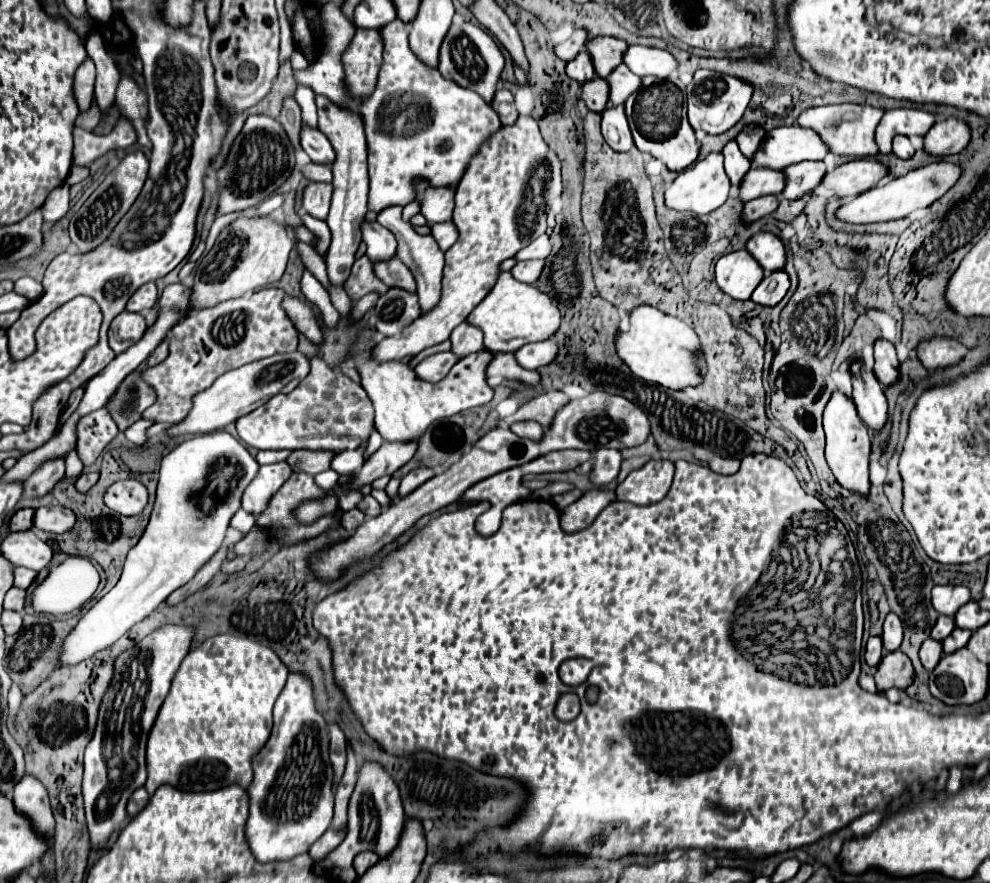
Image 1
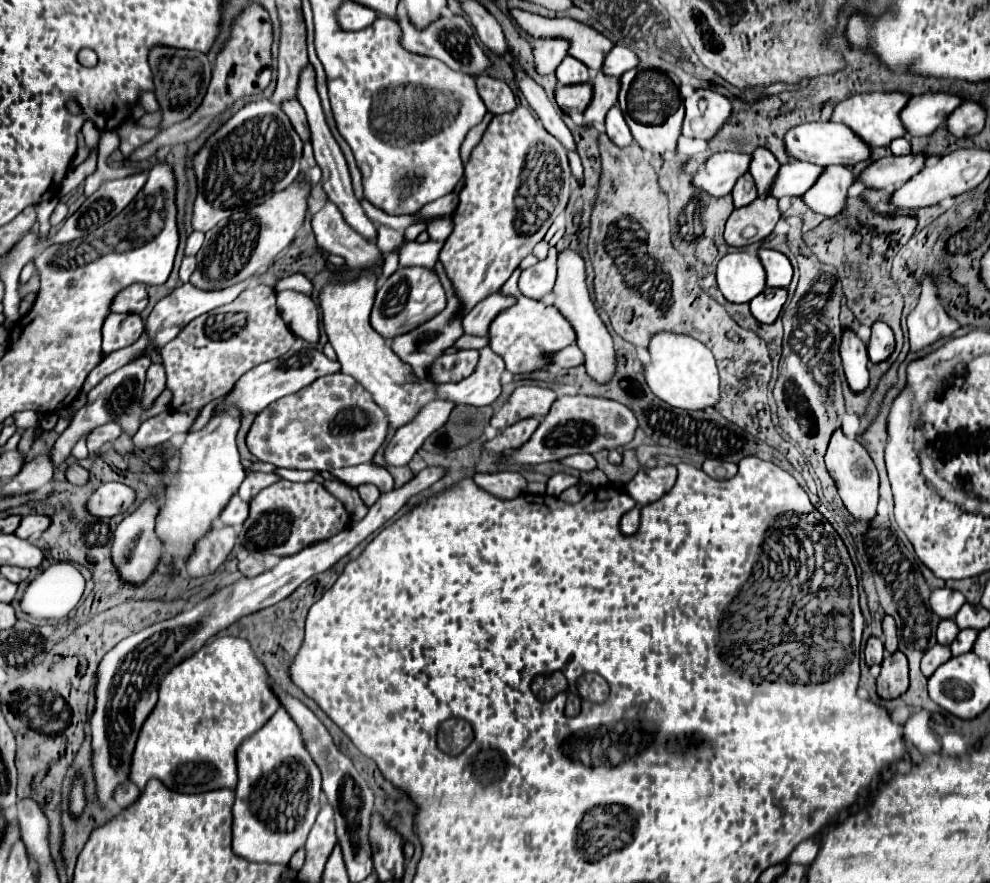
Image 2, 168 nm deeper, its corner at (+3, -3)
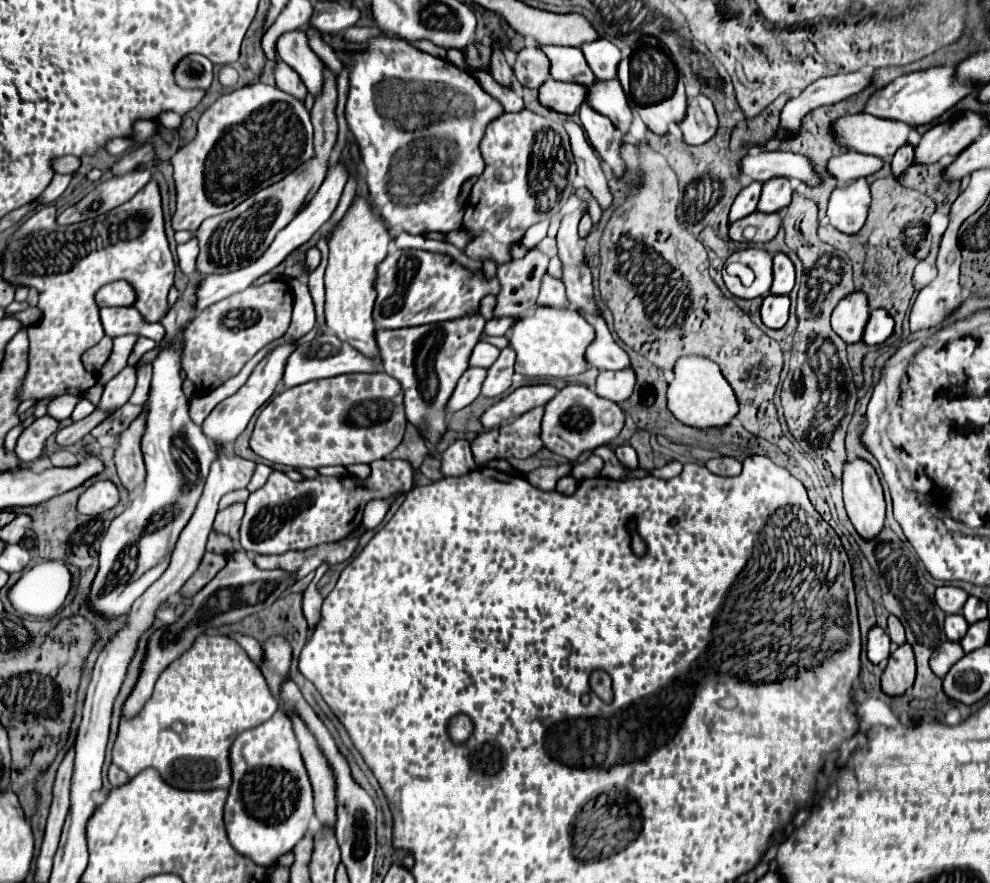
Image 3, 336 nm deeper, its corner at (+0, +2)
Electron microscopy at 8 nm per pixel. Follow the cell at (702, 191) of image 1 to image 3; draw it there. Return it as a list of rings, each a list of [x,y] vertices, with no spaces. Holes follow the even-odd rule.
[[[752,151],[752,153],[746,153],[746,155],[740,159],[738,167],[740,167],[740,173],[742,173],[742,175],[750,177],[750,181],[760,181],[760,183],[764,183],[764,181],[768,181],[768,179],[772,179],[772,177],[784,175],[784,177],[788,177],[788,179],[800,179],[800,181],[804,181],[804,183],[808,183],[808,185],[816,185],[816,183],[818,183],[818,175],[812,171],[810,161],[808,161],[804,155],[792,155],[792,153],[788,153],[788,151]]]

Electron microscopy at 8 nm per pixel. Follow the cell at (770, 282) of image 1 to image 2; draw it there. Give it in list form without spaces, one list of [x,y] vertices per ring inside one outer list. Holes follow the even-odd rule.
[[[767,288],[761,292],[761,296],[751,300],[751,312],[761,324],[773,324],[787,300],[785,288]]]

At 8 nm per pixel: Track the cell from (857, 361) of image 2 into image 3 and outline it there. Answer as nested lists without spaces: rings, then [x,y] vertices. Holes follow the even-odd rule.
[[[856,291],[836,305],[832,313],[832,329],[844,339],[846,345],[854,345],[862,341],[868,317],[870,309],[866,303],[866,295]]]

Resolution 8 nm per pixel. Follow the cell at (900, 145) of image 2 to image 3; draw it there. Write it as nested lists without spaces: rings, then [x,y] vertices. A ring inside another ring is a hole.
[[[906,143],[904,147],[900,147],[900,151],[896,151],[896,155],[892,157],[892,173],[894,173],[894,177],[902,175],[912,165],[912,157],[914,157],[914,145],[912,143]]]

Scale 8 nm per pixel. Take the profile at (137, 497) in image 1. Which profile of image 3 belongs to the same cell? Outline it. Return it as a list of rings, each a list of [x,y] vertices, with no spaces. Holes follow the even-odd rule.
[[[96,481],[78,499],[78,511],[84,515],[100,515],[118,505],[120,493],[112,481]]]

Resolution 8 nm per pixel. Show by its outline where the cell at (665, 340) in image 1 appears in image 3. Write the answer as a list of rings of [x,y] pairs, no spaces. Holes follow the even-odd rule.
[[[684,355],[674,363],[674,377],[668,383],[666,397],[668,409],[676,415],[676,419],[700,429],[726,425],[738,411],[736,395],[724,379],[720,367],[710,359],[704,359],[704,355]]]

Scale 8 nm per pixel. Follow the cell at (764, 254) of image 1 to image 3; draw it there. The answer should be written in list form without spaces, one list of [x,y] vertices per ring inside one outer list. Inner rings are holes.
[[[774,253],[774,283],[770,293],[788,295],[794,287],[794,265],[788,255]]]

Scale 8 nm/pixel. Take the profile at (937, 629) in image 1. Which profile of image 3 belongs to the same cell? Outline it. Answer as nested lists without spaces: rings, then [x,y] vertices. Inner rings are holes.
[[[960,613],[946,617],[944,633],[946,633],[946,637],[950,641],[960,641],[966,635],[966,631],[968,631],[968,623],[966,623],[966,619]]]

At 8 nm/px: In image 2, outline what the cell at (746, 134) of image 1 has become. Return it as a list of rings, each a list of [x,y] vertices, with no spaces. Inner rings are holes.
[[[765,148],[755,150],[751,156],[753,156],[751,176],[755,178],[757,192],[759,192],[761,198],[763,198],[763,196],[769,196],[771,186],[773,186],[773,182],[775,182],[775,176],[777,176],[781,164],[779,164],[777,158],[775,158],[769,150],[765,150]]]

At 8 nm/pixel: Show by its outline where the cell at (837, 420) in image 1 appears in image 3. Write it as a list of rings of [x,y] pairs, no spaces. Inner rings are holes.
[[[846,457],[844,461],[844,473],[842,473],[842,489],[844,489],[844,503],[848,517],[856,531],[864,539],[872,539],[880,533],[884,527],[884,517],[886,517],[886,503],[884,503],[884,489],[880,483],[880,477],[876,469],[860,457]]]

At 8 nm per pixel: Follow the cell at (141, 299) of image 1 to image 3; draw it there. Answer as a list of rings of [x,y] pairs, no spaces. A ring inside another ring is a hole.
[[[114,281],[114,283],[108,283],[106,287],[102,287],[98,293],[96,293],[96,303],[100,307],[128,307],[128,305],[134,305],[136,301],[136,291],[130,283],[126,281]]]

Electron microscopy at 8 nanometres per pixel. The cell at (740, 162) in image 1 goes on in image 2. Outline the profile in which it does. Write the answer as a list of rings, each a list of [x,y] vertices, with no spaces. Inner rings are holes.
[[[751,174],[741,176],[741,180],[737,180],[737,184],[735,184],[731,194],[733,194],[735,208],[743,208],[743,206],[751,204],[757,198],[757,188],[753,184],[753,176]]]

